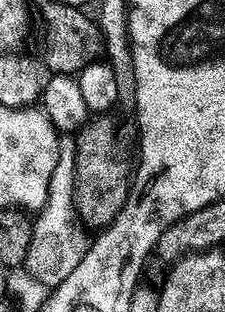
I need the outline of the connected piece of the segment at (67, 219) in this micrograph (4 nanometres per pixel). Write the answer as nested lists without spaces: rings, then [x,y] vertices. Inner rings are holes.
[[[71,134],[60,135],[57,145],[59,158],[56,160],[54,173],[51,174],[51,182],[48,183],[47,202],[38,209],[34,217],[31,245],[23,265],[31,276],[48,288],[57,287],[59,282],[63,282],[71,271],[75,270],[89,245],[87,236],[86,240],[84,236],[86,233],[76,222],[76,215],[72,213],[76,137]]]

